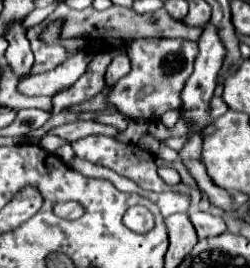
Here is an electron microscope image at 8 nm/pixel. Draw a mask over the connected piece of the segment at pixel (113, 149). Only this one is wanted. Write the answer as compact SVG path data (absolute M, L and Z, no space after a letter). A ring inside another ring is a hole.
M90 135L90 137L82 137L82 139L74 141L72 147L74 147L74 153L76 153L80 159L86 159L86 161L90 161L90 163L108 167L108 169L116 171L118 175L124 175L124 177L132 179L138 187L142 187L142 189L146 189L146 191L156 191L156 193L162 193L162 191L180 191L180 193L188 193L188 195L192 197L194 205L200 201L200 193L198 193L196 189L184 185L184 183L180 183L180 185L176 185L176 187L166 185L166 183L158 177L158 173L156 173L158 167L156 167L156 163L154 163L154 155L148 153L148 151L144 151L144 149L138 147L138 145L120 143L120 141L116 141L116 139L112 139L112 137L106 137L106 135Z

